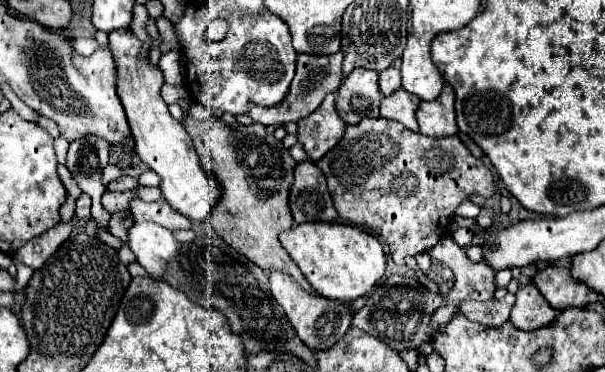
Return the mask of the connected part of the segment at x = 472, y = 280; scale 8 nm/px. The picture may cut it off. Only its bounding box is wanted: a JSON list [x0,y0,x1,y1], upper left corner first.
[428,234,496,338]

